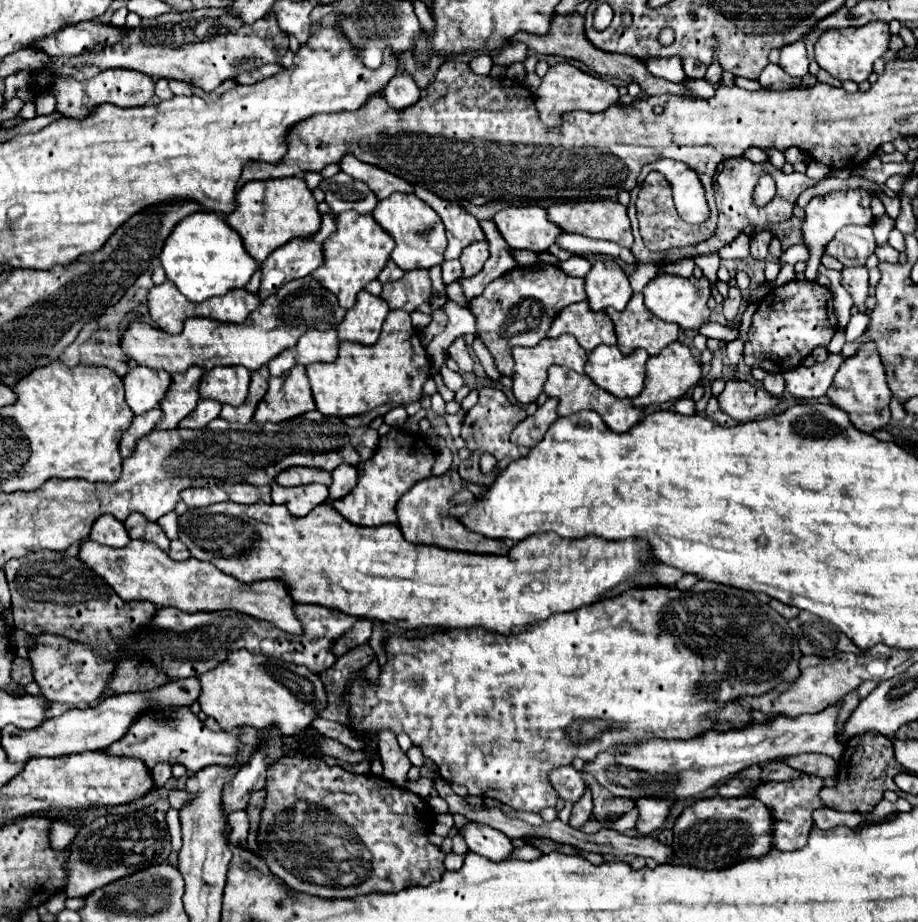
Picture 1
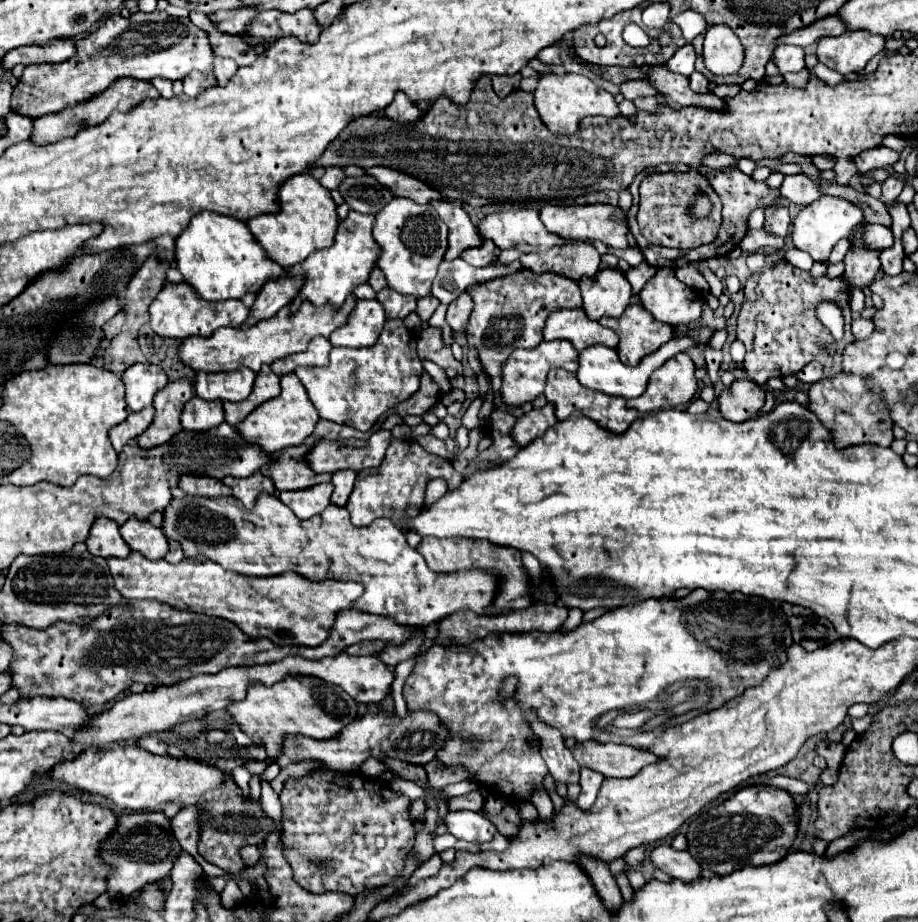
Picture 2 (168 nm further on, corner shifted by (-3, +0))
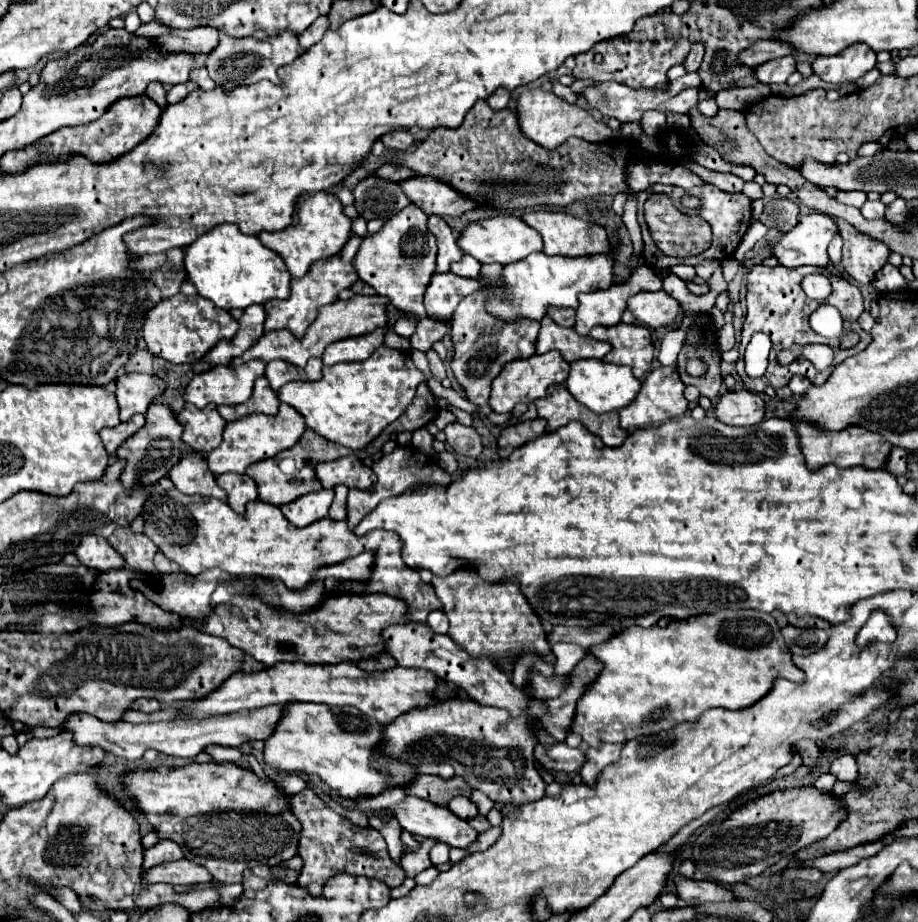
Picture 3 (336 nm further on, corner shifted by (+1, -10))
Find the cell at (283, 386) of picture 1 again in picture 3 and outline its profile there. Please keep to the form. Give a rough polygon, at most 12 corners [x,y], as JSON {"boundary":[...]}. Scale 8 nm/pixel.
{"boundary":[[288,404],[276,416],[226,424],[206,454],[214,476],[244,474],[254,462],[292,448],[304,416]]}

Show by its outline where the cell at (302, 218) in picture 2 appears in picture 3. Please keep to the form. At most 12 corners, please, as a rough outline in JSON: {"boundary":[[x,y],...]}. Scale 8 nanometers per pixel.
{"boundary":[[330,192],[308,194],[294,220],[258,240],[292,278],[338,254],[350,218]]}

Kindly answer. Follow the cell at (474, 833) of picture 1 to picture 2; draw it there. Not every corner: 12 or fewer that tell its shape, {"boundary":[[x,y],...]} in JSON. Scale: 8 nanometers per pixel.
{"boundary":[[448,812],[442,818],[452,836],[486,844],[496,826],[480,812]]}

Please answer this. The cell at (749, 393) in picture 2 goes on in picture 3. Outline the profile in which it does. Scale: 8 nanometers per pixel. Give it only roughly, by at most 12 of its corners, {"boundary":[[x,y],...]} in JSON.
{"boundary":[[748,390],[720,396],[714,414],[728,426],[764,418],[764,400]]}

